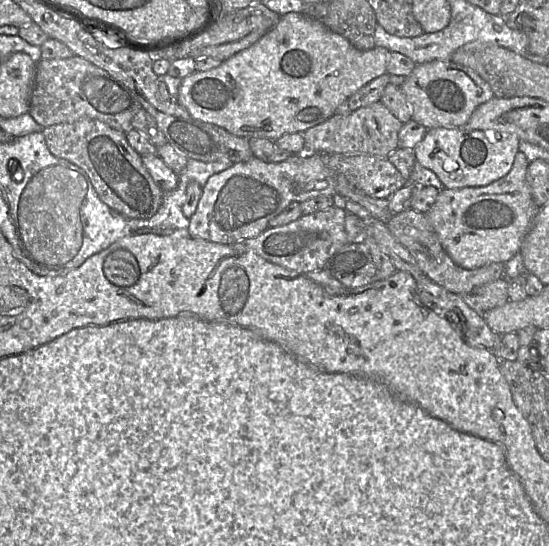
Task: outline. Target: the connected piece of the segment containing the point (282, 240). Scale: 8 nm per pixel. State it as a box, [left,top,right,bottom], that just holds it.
[229,203,350,273]

